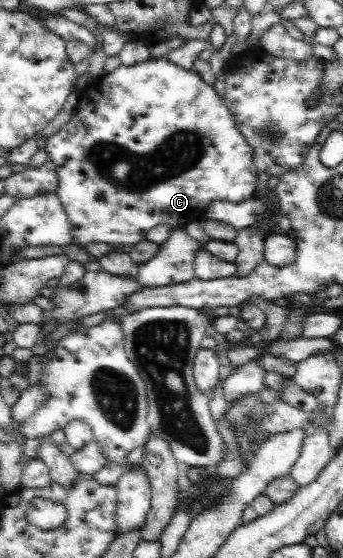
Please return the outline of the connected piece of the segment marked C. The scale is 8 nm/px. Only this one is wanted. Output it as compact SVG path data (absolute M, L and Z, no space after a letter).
M155 57L139 62L135 66L119 65L118 68L100 76L89 83L83 90L79 91L78 108L73 112L69 120L65 122L59 130L51 136L43 139L47 161L55 165L55 174L58 178L58 184L54 193L63 206L65 215L70 223L70 234L72 244L81 249L97 243L105 243L111 246L135 245L145 239L146 233L160 224L167 224L173 228L169 239L159 245L158 252L148 261L141 265L134 266L135 281L139 288L164 287L175 283L184 283L195 278L195 258L199 254L200 244L191 236L186 234L186 227L194 220L203 218L205 208L214 202L214 200L227 200L228 202L244 202L254 198L255 187L258 180L258 172L253 163L251 147L245 143L243 136L239 135L235 121L231 118L229 109L225 107L225 101L217 97L213 86L207 85L195 68L189 70L173 64L166 57Z

